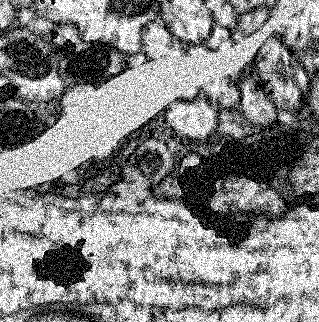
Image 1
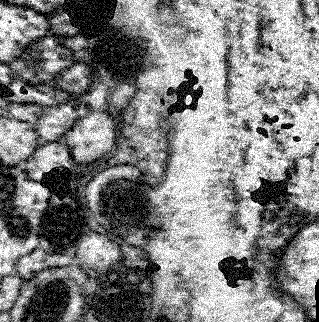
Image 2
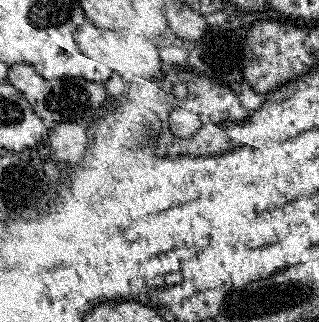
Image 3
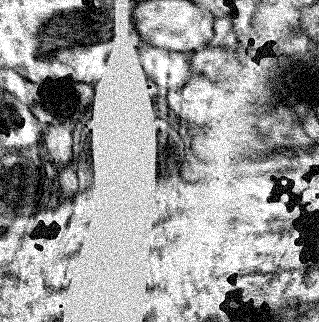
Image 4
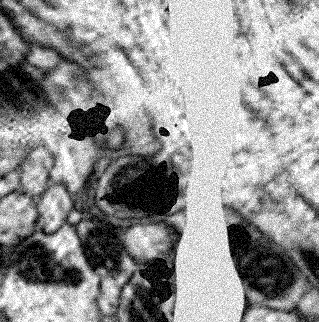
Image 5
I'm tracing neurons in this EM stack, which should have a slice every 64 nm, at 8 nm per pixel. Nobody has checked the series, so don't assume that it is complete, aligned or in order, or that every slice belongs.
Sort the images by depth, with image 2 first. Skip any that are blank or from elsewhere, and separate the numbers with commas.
2, 5, 4, 3, 1

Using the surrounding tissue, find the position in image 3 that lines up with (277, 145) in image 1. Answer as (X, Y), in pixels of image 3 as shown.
(213, 50)

